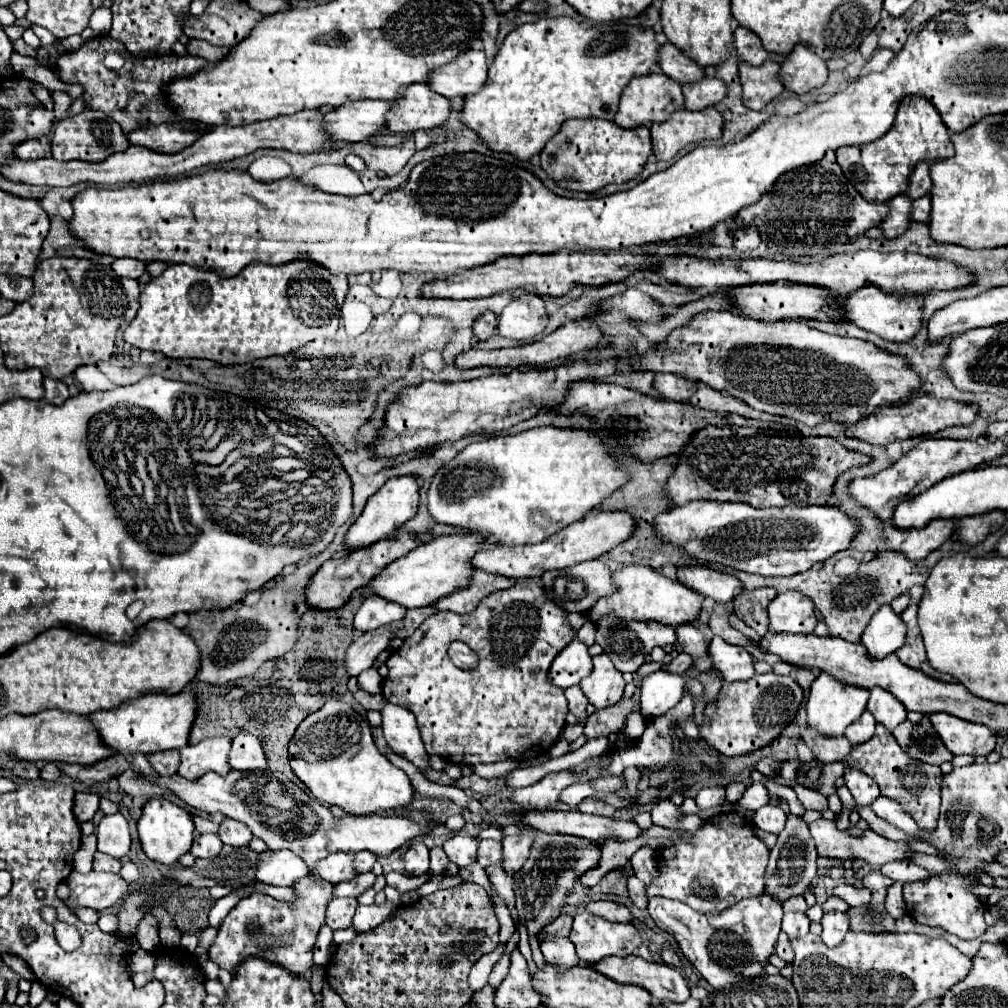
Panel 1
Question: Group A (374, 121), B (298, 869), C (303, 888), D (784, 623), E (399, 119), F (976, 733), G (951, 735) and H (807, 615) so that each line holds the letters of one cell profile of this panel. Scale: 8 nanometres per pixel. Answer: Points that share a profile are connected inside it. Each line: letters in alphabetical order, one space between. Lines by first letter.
A
B
C
D H
E
F G

